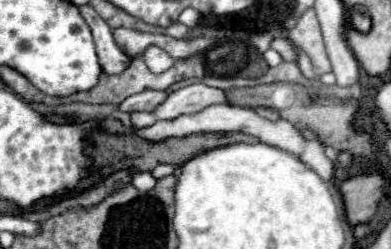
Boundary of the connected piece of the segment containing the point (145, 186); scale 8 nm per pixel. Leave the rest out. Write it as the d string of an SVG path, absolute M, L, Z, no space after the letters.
M142 172L142 174L134 174L132 176L132 184L138 188L138 190L142 190L142 192L148 192L148 190L152 190L154 186L156 186L156 178L150 174L150 172Z

